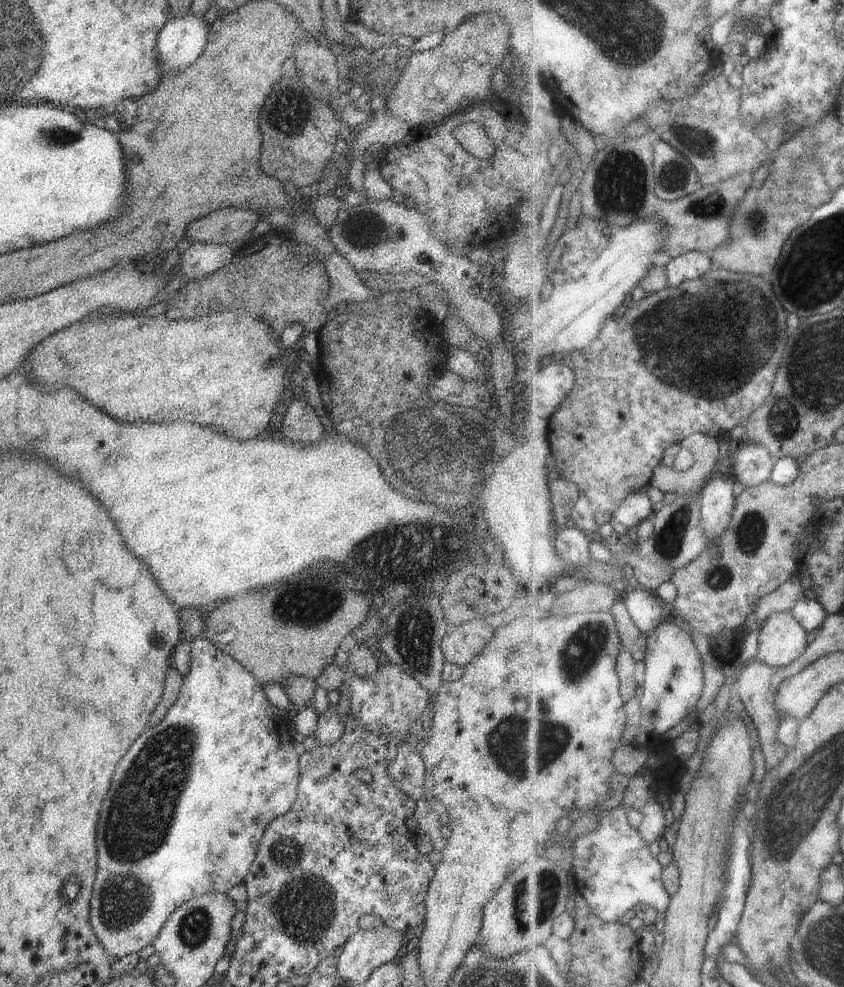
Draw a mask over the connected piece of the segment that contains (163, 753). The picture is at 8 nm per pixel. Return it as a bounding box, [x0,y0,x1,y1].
[89,640,299,960]

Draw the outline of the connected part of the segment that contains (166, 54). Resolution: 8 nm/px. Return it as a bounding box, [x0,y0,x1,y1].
[156,9,211,76]

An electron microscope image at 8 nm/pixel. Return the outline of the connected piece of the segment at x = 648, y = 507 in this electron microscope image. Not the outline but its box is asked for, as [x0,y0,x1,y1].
[614,488,658,528]

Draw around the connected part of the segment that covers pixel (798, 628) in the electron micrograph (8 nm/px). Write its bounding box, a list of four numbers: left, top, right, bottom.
[757,612,810,666]

